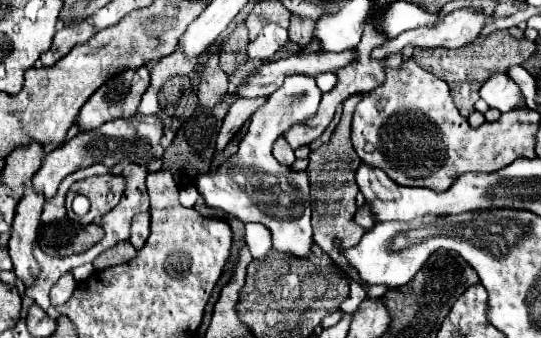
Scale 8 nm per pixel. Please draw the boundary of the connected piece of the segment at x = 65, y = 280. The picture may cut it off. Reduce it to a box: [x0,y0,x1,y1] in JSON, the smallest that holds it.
[51,273,77,307]

